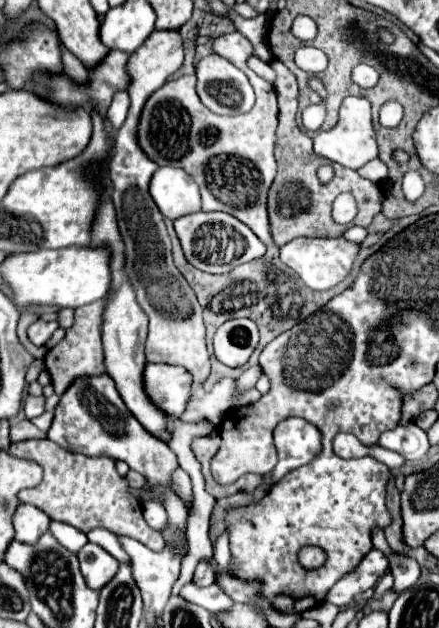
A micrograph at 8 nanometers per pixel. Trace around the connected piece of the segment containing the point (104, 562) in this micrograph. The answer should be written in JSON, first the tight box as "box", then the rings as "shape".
{"box":[78,543,120,589],"shape":[[[86,543],[78,551],[78,559],[86,585],[90,589],[102,589],[116,575],[120,565],[108,551],[98,547],[96,543]]]}

